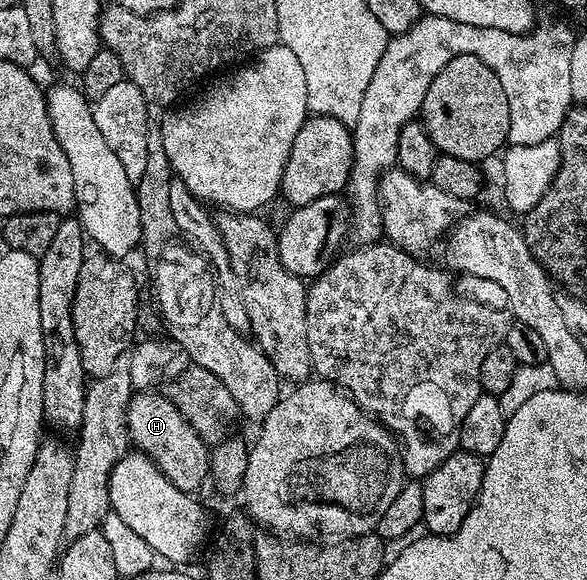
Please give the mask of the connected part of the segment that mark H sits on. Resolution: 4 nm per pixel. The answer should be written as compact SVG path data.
M151 391L132 394L127 402L127 437L130 446L140 455L148 455L155 462L157 469L161 469L163 476L170 483L175 483L177 489L188 493L199 493L203 482L209 479L209 447L185 419L181 412L171 403L166 394L154 395Z

